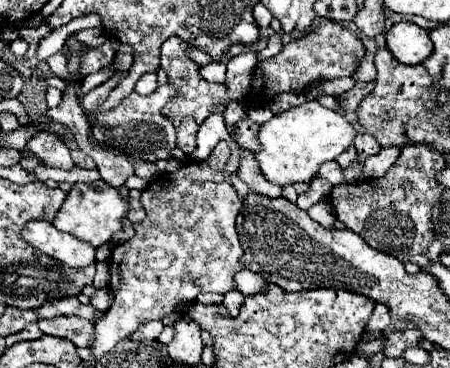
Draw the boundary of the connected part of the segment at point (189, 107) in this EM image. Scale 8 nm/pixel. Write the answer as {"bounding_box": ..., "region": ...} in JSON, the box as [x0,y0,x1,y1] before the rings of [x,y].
{"bounding_box":[160,37,230,155],"region":[[[170,37],[162,45],[162,57],[160,57],[162,69],[168,73],[168,83],[176,89],[176,99],[166,103],[166,107],[162,109],[162,115],[168,117],[172,121],[172,125],[176,127],[176,145],[178,145],[178,149],[182,149],[186,155],[190,155],[196,149],[196,131],[198,131],[198,127],[204,123],[206,117],[212,115],[212,111],[218,111],[220,107],[228,105],[230,97],[226,95],[226,85],[208,83],[208,81],[204,81],[200,77],[198,65],[188,59],[186,49],[188,49],[188,45],[184,41],[178,41],[178,37]]]}

